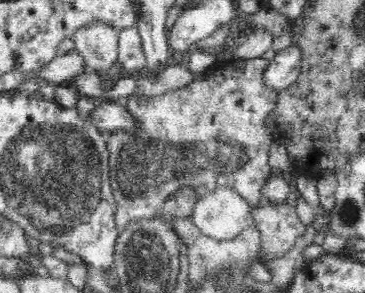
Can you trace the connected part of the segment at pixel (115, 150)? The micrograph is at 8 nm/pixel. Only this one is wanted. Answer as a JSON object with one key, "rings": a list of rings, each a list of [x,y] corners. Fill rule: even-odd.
{"rings":[[[265,58],[255,59],[234,59],[227,63],[215,63],[203,72],[196,72],[194,78],[179,86],[177,89],[171,90],[159,96],[144,96],[134,94],[129,97],[128,108],[136,115],[138,121],[142,121],[142,129],[136,133],[122,132],[111,136],[106,136],[107,147],[110,152],[109,170],[110,170],[110,187],[114,192],[115,213],[114,222],[120,228],[125,227],[129,220],[136,217],[152,216],[155,207],[162,207],[167,197],[175,191],[179,191],[186,186],[191,186],[200,196],[206,196],[214,187],[229,185],[234,191],[237,191],[252,207],[257,205],[263,199],[262,190],[266,182],[271,177],[271,168],[268,164],[270,145],[277,141],[277,129],[267,131],[265,128],[265,120],[269,116],[273,116],[274,97],[277,91],[273,91],[270,87],[263,85],[262,71],[265,69],[268,60]]]}

